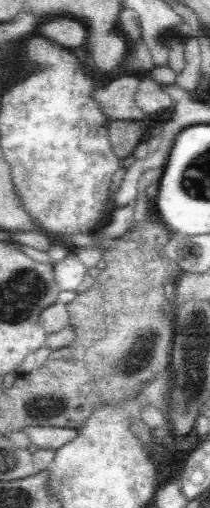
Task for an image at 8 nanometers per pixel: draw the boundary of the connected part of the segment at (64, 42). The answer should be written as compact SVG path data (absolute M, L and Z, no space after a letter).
M74 18L49 21L37 27L37 31L41 31L41 36L70 49L81 47L85 43L85 35L88 35L87 27Z

